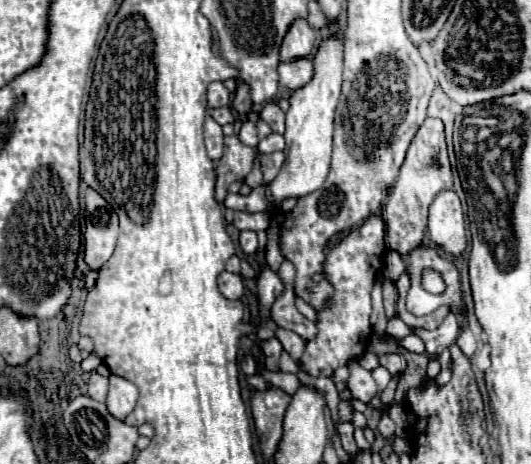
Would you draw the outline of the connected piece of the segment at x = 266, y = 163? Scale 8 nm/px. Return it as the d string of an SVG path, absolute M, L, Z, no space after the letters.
M259 153L259 159L261 159L263 177L265 177L263 183L267 185L267 183L271 183L271 181L277 177L277 173L279 173L285 157L283 157L283 155L261 155L261 153Z

